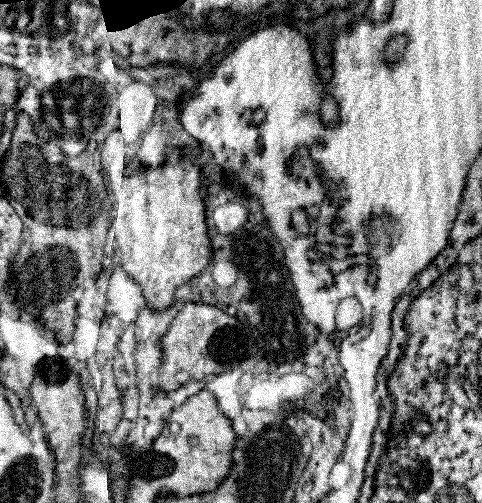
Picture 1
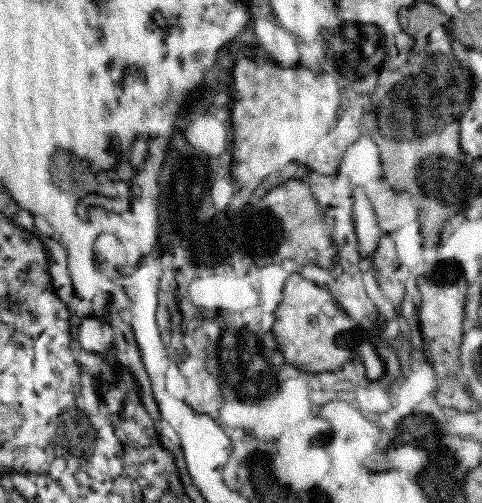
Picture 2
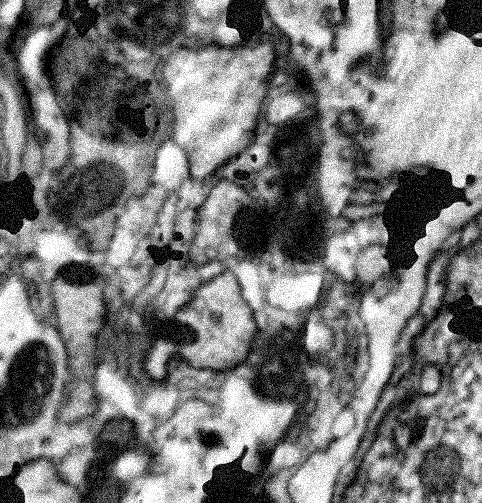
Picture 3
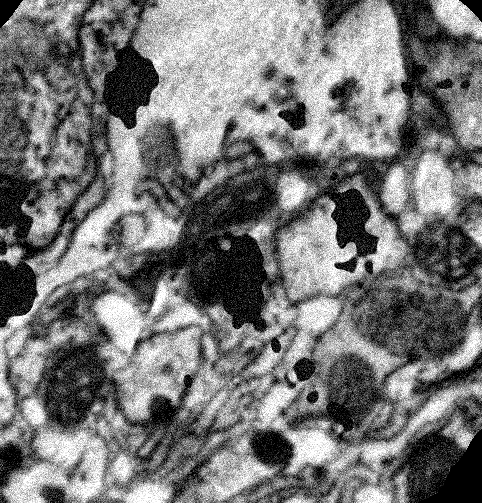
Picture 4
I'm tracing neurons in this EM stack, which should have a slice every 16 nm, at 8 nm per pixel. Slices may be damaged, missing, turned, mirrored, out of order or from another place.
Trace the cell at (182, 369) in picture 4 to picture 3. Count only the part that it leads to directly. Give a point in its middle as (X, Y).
(214, 334)

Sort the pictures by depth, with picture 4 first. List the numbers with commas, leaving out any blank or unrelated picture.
4, 2, 3, 1

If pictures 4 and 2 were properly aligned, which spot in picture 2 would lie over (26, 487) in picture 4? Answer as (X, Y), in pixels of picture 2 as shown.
(292, 461)

